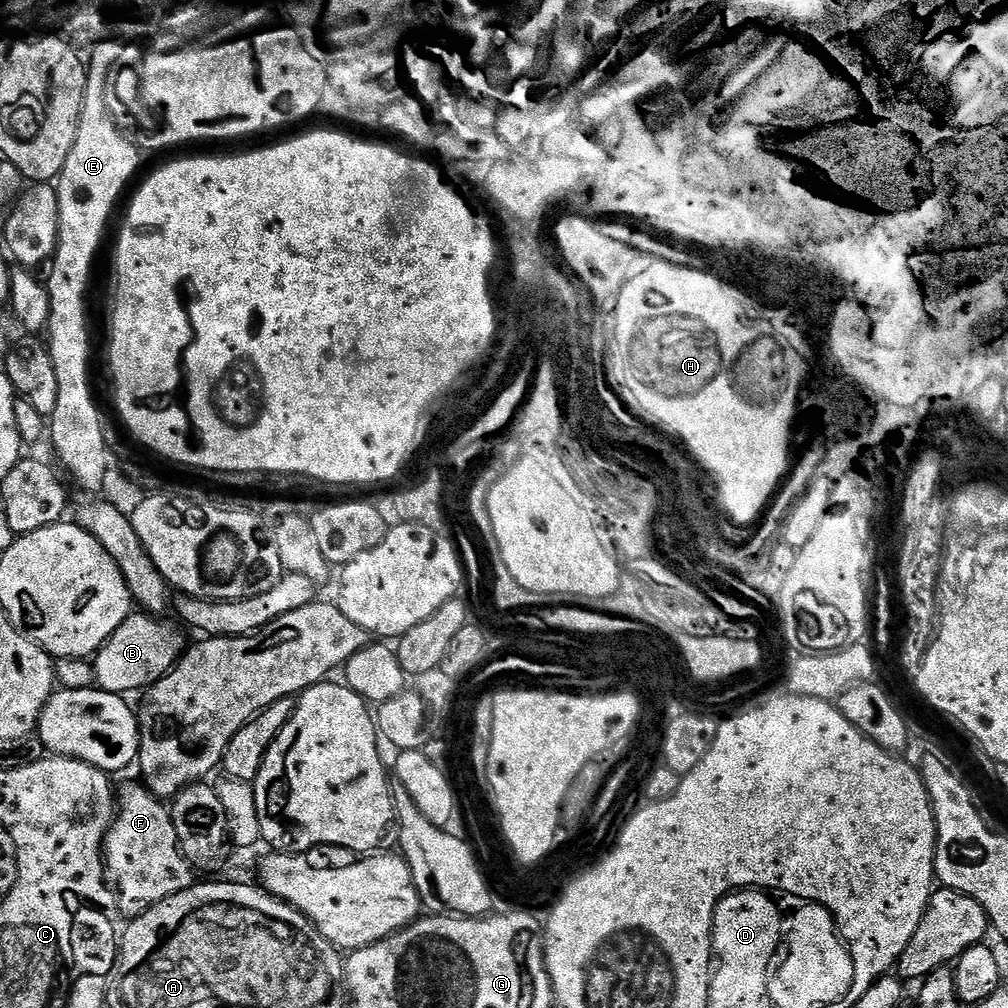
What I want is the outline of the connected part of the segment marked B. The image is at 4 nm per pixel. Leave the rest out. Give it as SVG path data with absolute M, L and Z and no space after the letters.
M133 614L126 618L126 622L122 622L122 626L118 626L118 630L114 630L112 637L94 657L95 687L101 688L103 692L117 694L139 693L151 688L175 668L176 661L185 651L186 643L180 637L179 627L171 628L160 620L163 619L152 614Z

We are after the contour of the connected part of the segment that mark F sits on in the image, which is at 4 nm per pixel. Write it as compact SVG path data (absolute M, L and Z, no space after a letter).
M140 782L124 784L121 788L119 785L116 792L116 815L108 827L108 833L104 835L104 863L107 875L114 881L119 895L123 899L125 896L132 904L140 904L139 906L151 906L162 902L182 890L191 888L194 883L194 869L184 859L180 852L180 844L176 841L169 805L153 796Z

